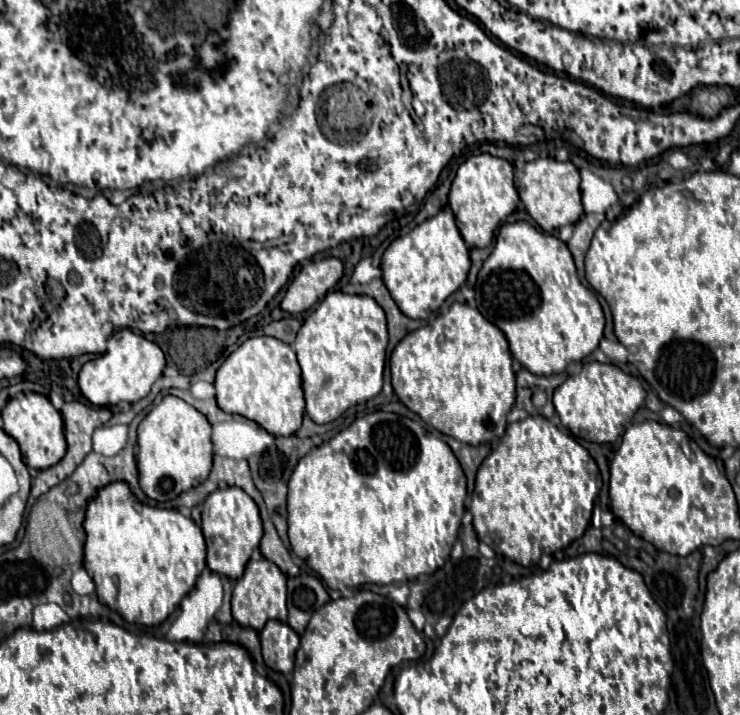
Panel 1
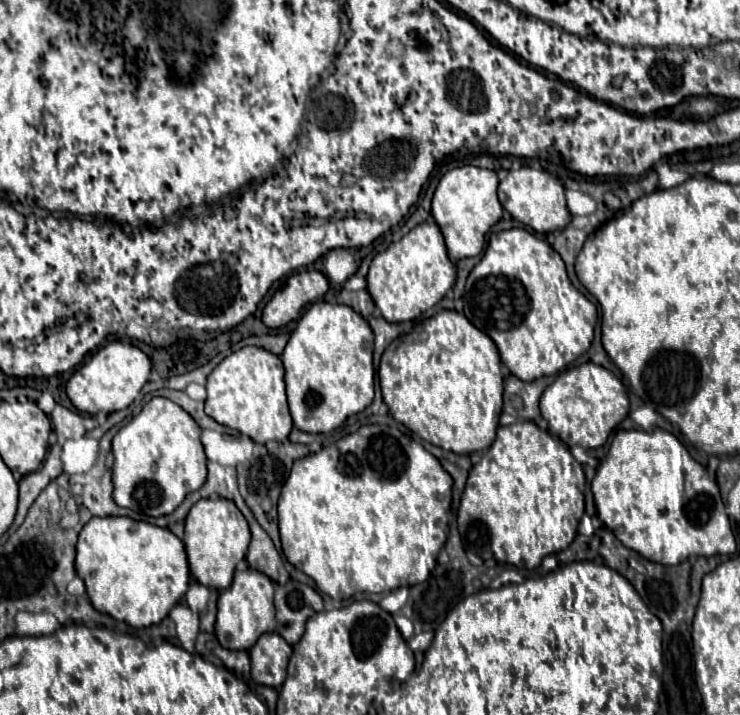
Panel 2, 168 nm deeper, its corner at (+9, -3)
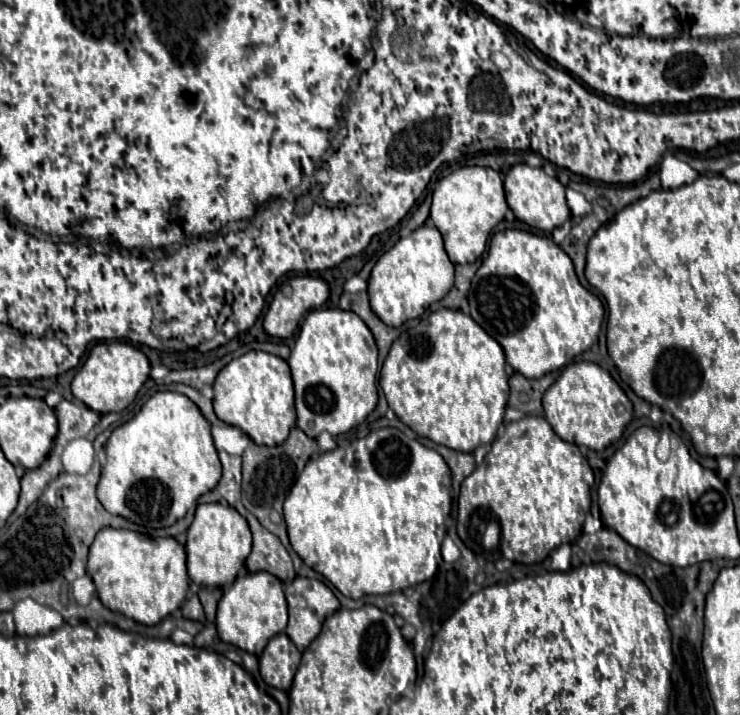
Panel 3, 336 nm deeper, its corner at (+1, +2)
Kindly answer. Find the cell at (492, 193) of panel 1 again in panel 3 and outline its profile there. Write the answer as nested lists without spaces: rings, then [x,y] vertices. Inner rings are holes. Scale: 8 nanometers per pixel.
[[[461,167],[439,181],[433,193],[431,221],[441,231],[445,251],[453,263],[475,263],[487,249],[487,239],[493,227],[505,217],[507,209],[503,179],[495,169]]]

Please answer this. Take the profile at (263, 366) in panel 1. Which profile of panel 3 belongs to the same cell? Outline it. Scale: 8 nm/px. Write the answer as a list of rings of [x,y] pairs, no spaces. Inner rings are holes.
[[[249,351],[229,365],[225,365],[213,384],[215,415],[239,429],[243,429],[255,443],[281,445],[295,427],[293,379],[285,359],[267,351]]]

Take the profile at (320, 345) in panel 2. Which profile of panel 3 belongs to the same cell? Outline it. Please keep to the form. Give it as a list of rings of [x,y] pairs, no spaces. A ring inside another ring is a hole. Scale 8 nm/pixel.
[[[313,309],[289,355],[295,385],[297,427],[317,437],[321,431],[339,435],[363,423],[377,405],[377,345],[361,317],[343,309]]]

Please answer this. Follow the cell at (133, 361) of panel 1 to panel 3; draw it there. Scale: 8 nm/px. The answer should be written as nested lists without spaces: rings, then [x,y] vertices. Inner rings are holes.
[[[103,341],[97,343],[91,351],[75,379],[71,381],[73,395],[83,401],[89,409],[97,413],[111,413],[111,411],[123,411],[133,399],[137,397],[141,385],[147,381],[151,371],[149,359],[135,349],[133,345],[125,341]]]

